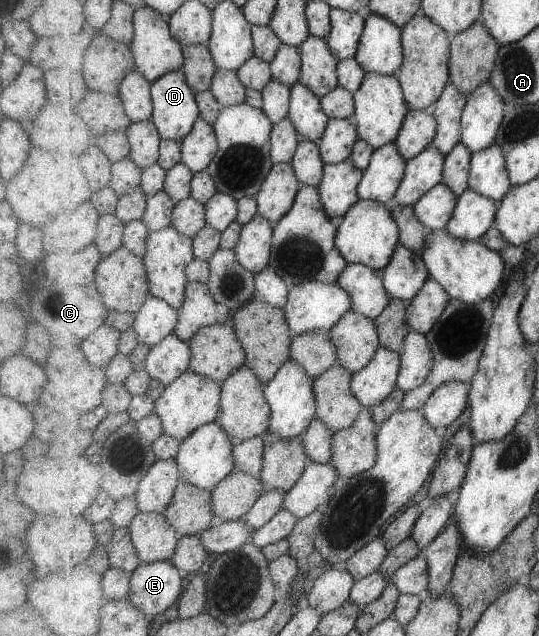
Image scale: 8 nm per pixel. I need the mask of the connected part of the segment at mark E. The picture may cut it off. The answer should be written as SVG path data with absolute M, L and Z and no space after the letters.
M172 561L141 563L132 577L129 596L149 618L177 606L187 579Z

